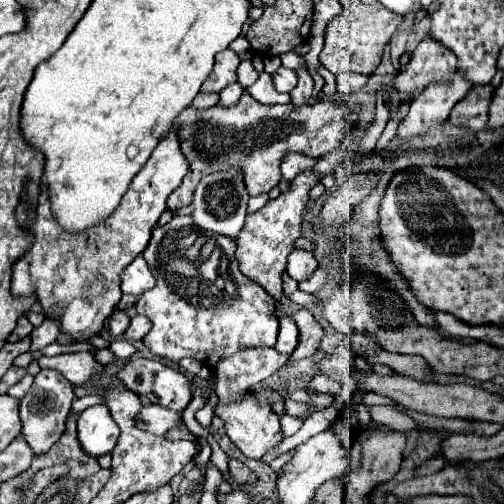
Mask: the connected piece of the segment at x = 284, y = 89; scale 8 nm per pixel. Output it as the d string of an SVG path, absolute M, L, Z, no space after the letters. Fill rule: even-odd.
M279 67L277 73L273 75L273 83L275 83L275 89L281 91L281 93L289 93L295 85L297 85L299 77L297 77L297 71L293 69L287 69L287 67Z

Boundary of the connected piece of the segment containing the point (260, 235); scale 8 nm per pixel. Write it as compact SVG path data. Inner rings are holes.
M313 169L303 171L301 175L297 175L291 181L289 189L283 195L269 201L257 213L247 215L247 223L235 239L237 241L237 261L239 261L241 271L249 279L259 283L277 301L283 295L283 271L287 269L287 257L291 255L291 251L295 251L295 241L299 237L303 237L303 229L301 229L303 209L309 201L311 189L319 183L321 183L321 175L317 175Z

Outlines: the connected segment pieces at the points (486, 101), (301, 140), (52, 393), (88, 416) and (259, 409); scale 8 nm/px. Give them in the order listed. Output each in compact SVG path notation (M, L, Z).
M475 85L463 101L459 101L451 115L449 121L453 125L465 127L469 131L481 131L487 127L487 117L489 117L489 105L493 97L495 87L493 85Z
M249 93L241 95L235 107L211 107L207 111L185 109L177 119L179 139L183 145L183 155L189 161L189 173L183 183L169 195L169 209L185 207L191 203L193 189L201 177L229 167L241 167L245 173L245 185L249 195L269 193L279 183L279 165L289 151L303 153L307 157L321 157L345 143L349 119L353 125L359 121L363 107L351 107L343 101L321 101L315 105L263 105L255 101Z
M41 369L39 371L39 375L35 377L35 383L27 391L27 395L21 399L21 407L19 407L19 417L23 423L21 433L25 435L27 443L31 445L31 449L37 455L49 451L51 445L65 431L65 419L69 415L73 399L75 399L73 387L59 371L55 371L55 369Z
M93 405L81 411L77 419L77 437L89 455L99 457L113 451L119 437L119 427L111 419L105 405Z
M247 393L241 401L231 403L231 405L215 405L215 413L225 421L225 429L227 429L229 439L249 459L261 461L271 449L275 449L285 439L285 435L281 431L281 425L279 425L279 415L273 413L271 405L255 393Z

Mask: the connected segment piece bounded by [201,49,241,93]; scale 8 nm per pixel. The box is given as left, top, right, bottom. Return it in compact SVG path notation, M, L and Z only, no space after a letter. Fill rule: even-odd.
M225 49L225 51L217 53L215 67L213 67L211 75L205 79L205 83L201 85L201 93L219 93L227 85L235 83L239 63L241 63L241 59L231 49Z

